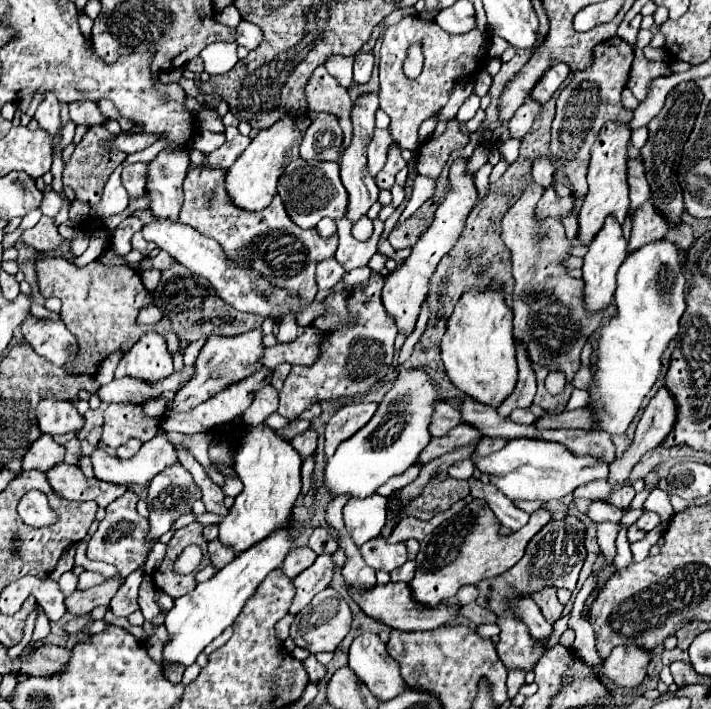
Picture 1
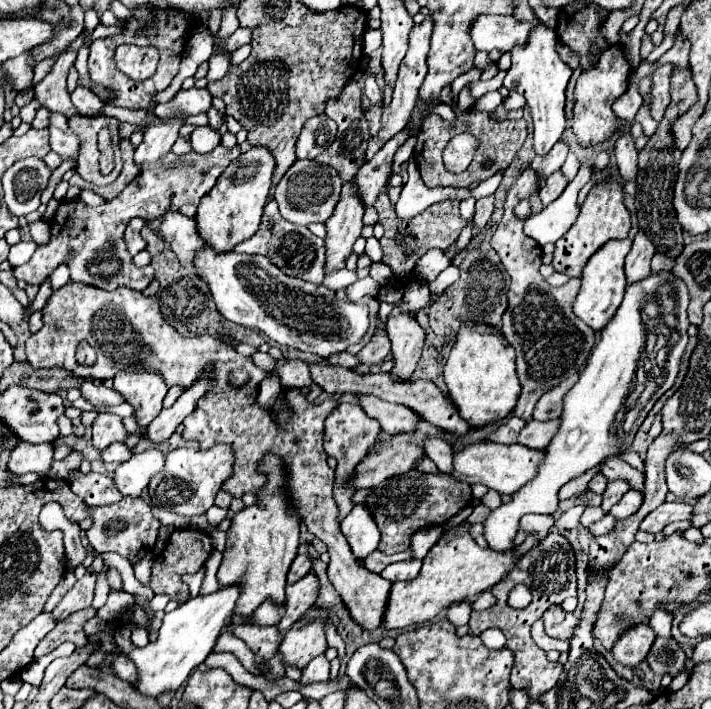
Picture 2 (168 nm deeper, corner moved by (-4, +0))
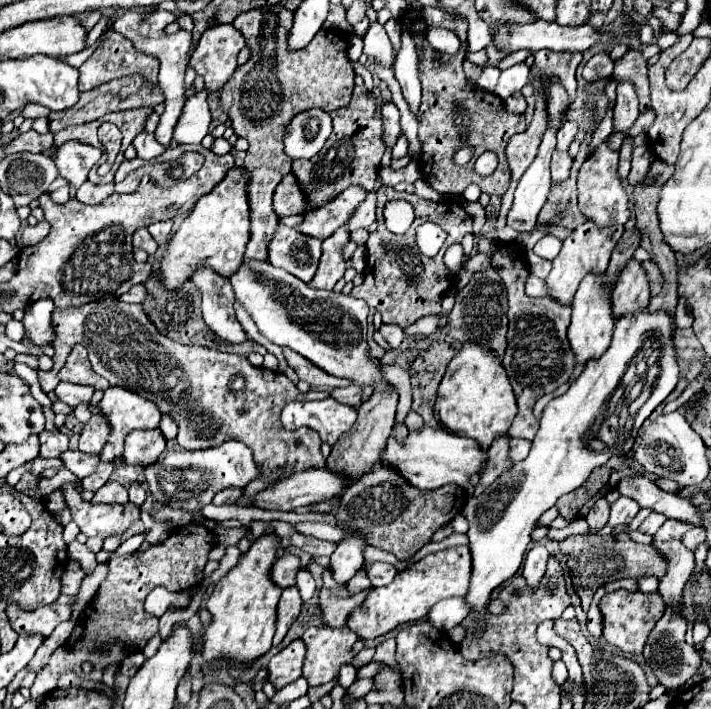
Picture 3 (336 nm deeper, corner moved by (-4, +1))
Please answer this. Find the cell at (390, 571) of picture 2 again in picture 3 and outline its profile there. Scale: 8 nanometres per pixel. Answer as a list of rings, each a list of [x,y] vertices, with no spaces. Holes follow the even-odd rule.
[[[364,563],[364,571],[366,571],[372,587],[386,585],[386,583],[390,583],[396,577],[394,565],[388,565],[388,563],[372,563],[372,565]]]

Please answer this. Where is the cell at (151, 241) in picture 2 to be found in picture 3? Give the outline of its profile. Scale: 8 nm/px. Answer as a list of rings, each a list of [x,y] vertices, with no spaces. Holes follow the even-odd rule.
[[[162,221],[162,223],[154,223],[154,225],[148,227],[150,235],[152,235],[160,245],[166,243],[166,239],[170,237],[170,229],[172,229],[172,221]]]

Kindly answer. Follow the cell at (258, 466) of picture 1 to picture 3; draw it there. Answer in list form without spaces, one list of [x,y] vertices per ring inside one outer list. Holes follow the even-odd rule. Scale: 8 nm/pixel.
[[[274,533],[262,535],[252,543],[250,551],[240,557],[238,565],[214,585],[214,591],[206,601],[206,609],[210,611],[212,621],[204,627],[200,641],[200,653],[206,665],[210,665],[214,659],[254,663],[272,647],[276,605],[282,595],[282,589],[278,589],[278,585],[274,585],[270,579],[270,567],[274,565],[278,545],[280,541]]]

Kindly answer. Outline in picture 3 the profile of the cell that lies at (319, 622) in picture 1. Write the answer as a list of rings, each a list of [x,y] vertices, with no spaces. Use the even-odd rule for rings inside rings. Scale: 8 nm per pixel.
[[[300,639],[292,641],[286,649],[282,649],[278,655],[274,655],[270,659],[268,665],[268,673],[270,673],[270,683],[276,689],[286,687],[288,683],[296,681],[298,677],[302,677],[302,663],[304,663],[304,653],[306,647]]]

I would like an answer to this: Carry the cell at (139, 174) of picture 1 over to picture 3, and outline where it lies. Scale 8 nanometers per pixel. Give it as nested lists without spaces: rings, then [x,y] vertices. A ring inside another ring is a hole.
[[[160,9],[158,11],[144,11],[144,13],[142,11],[126,11],[120,17],[116,17],[114,25],[112,25],[114,31],[122,33],[126,39],[132,41],[132,45],[134,45],[134,49],[138,53],[152,55],[152,57],[156,57],[160,61],[158,81],[160,81],[160,87],[164,89],[164,95],[166,95],[166,101],[164,101],[166,103],[166,111],[160,117],[160,123],[158,123],[158,127],[154,131],[154,137],[156,137],[158,143],[170,143],[172,129],[174,129],[174,125],[176,125],[176,121],[180,117],[180,111],[182,111],[182,107],[186,103],[186,97],[184,97],[184,73],[186,73],[186,65],[188,65],[186,53],[188,53],[188,49],[192,45],[192,33],[180,29],[180,31],[168,35],[164,29],[174,19],[176,17],[172,13],[160,11]]]

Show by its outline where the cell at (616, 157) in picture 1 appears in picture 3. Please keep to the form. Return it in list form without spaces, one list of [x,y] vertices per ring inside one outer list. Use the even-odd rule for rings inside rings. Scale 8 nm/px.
[[[586,221],[584,225],[576,227],[562,243],[562,251],[560,255],[552,261],[552,271],[550,275],[544,279],[544,285],[546,285],[546,291],[548,291],[548,297],[562,303],[562,305],[572,305],[572,299],[574,299],[574,293],[580,285],[580,281],[588,275],[588,273],[598,273],[602,275],[608,267],[608,261],[610,261],[610,255],[612,255],[612,249],[616,245],[616,241],[620,239],[624,227],[598,227],[594,225],[592,221]]]

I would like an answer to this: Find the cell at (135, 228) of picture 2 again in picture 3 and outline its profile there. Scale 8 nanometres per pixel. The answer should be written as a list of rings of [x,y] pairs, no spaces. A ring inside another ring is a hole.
[[[138,229],[134,233],[134,247],[144,249],[148,255],[152,255],[158,249],[158,243],[152,239],[152,235],[148,233],[148,229]]]

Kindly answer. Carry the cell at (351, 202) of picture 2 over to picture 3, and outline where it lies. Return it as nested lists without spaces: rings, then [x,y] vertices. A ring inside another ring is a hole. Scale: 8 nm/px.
[[[338,229],[330,239],[322,241],[322,257],[320,257],[320,265],[318,271],[314,275],[314,279],[308,283],[314,289],[334,289],[336,281],[340,281],[344,277],[346,271],[346,263],[342,261],[342,247],[350,241],[350,235],[346,229]]]

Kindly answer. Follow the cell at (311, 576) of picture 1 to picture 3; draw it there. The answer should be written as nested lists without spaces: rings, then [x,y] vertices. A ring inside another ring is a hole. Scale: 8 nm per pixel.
[[[288,587],[282,591],[282,599],[278,601],[278,619],[276,619],[276,635],[274,635],[274,645],[278,645],[284,635],[288,633],[290,625],[296,621],[298,613],[302,607],[302,599],[296,587]]]

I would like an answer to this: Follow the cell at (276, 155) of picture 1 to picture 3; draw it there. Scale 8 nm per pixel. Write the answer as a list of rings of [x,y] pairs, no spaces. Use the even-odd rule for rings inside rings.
[[[242,167],[228,171],[228,175],[196,203],[188,219],[184,219],[180,229],[172,235],[160,265],[160,281],[166,291],[190,281],[194,269],[210,267],[226,279],[238,271],[250,239],[250,205],[246,197],[246,183],[248,179]]]

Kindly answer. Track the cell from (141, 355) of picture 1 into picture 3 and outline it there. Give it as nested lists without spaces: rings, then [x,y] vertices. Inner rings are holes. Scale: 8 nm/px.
[[[110,387],[110,389],[106,389],[102,401],[98,403],[98,407],[100,407],[102,415],[106,417],[106,421],[110,423],[110,437],[108,437],[104,449],[102,449],[100,455],[98,455],[98,459],[100,459],[98,467],[94,469],[94,473],[90,473],[88,477],[82,479],[82,487],[88,489],[88,491],[98,491],[102,485],[108,483],[108,479],[110,479],[110,475],[112,475],[114,470],[112,463],[114,463],[114,459],[118,459],[118,457],[122,455],[122,451],[124,451],[124,437],[126,437],[126,433],[130,433],[132,429],[158,429],[160,419],[162,419],[160,411],[158,411],[158,407],[156,407],[154,403],[150,403],[148,399],[140,397],[138,393],[126,391],[126,389],[122,389],[122,387]]]

